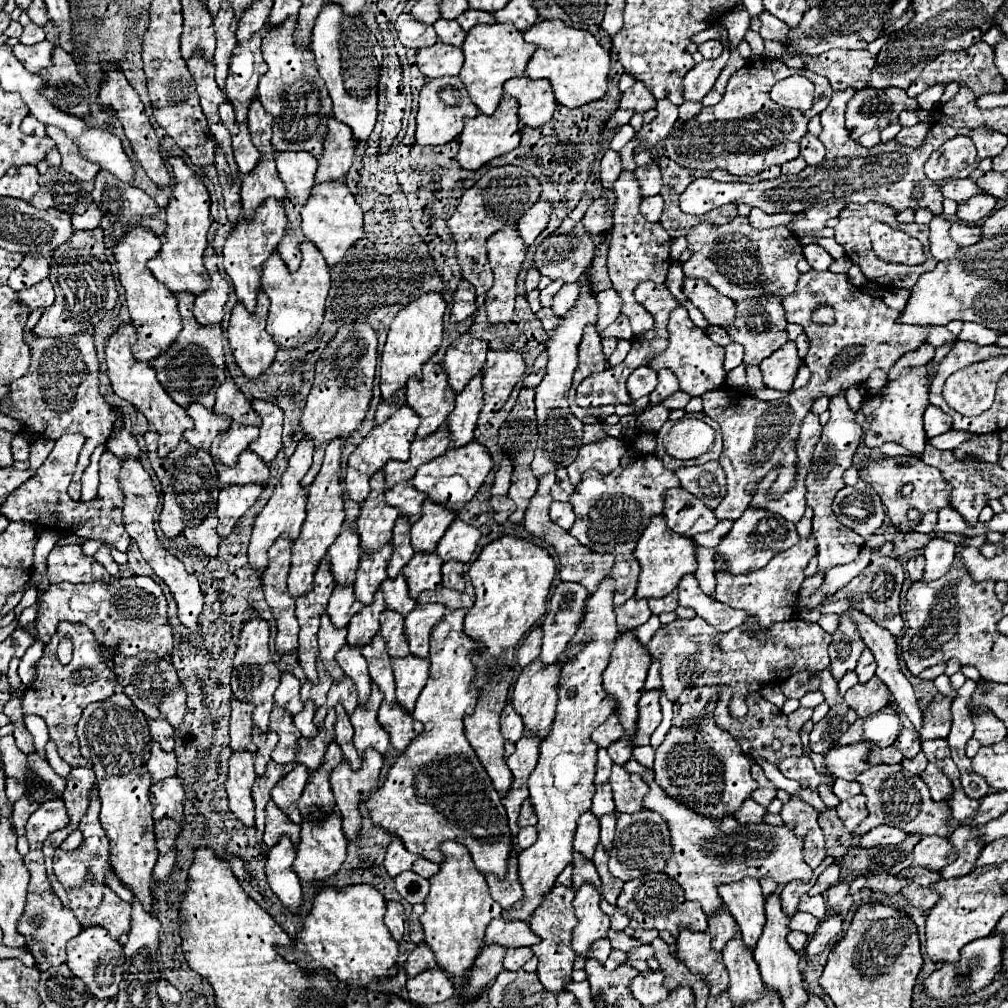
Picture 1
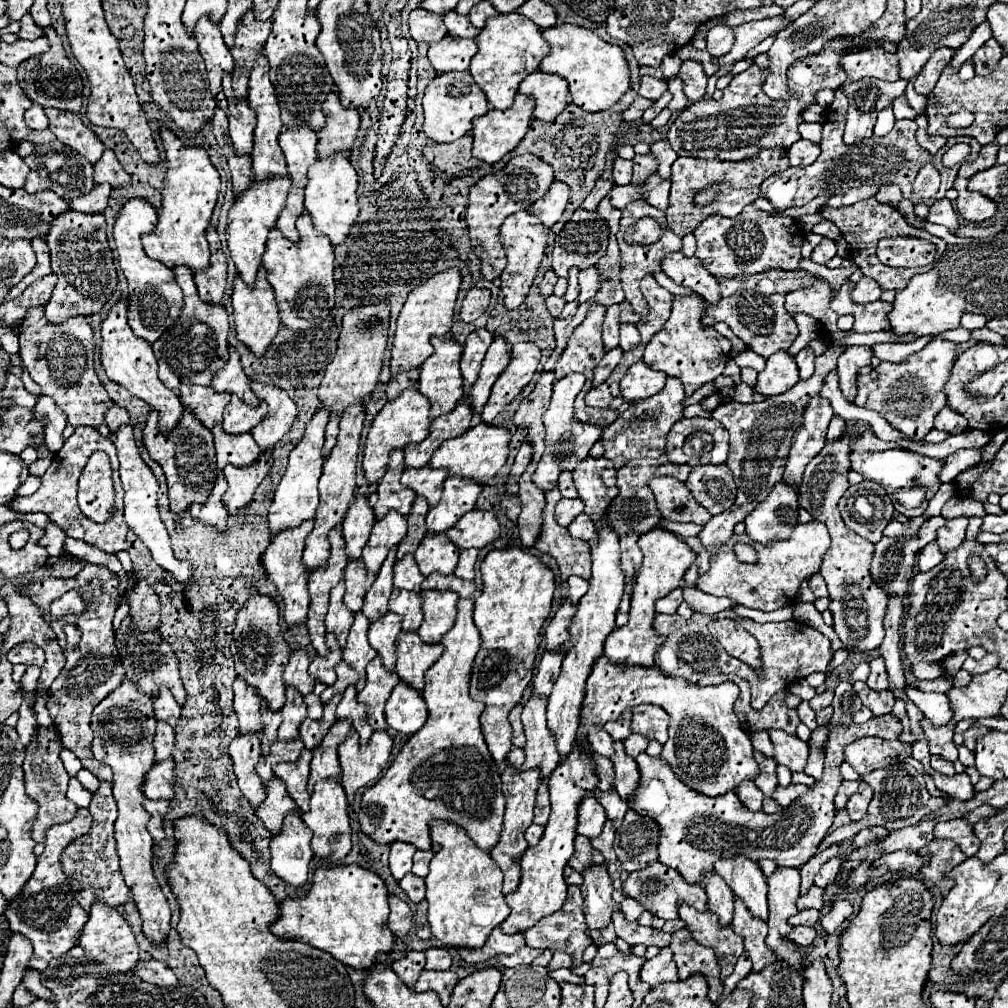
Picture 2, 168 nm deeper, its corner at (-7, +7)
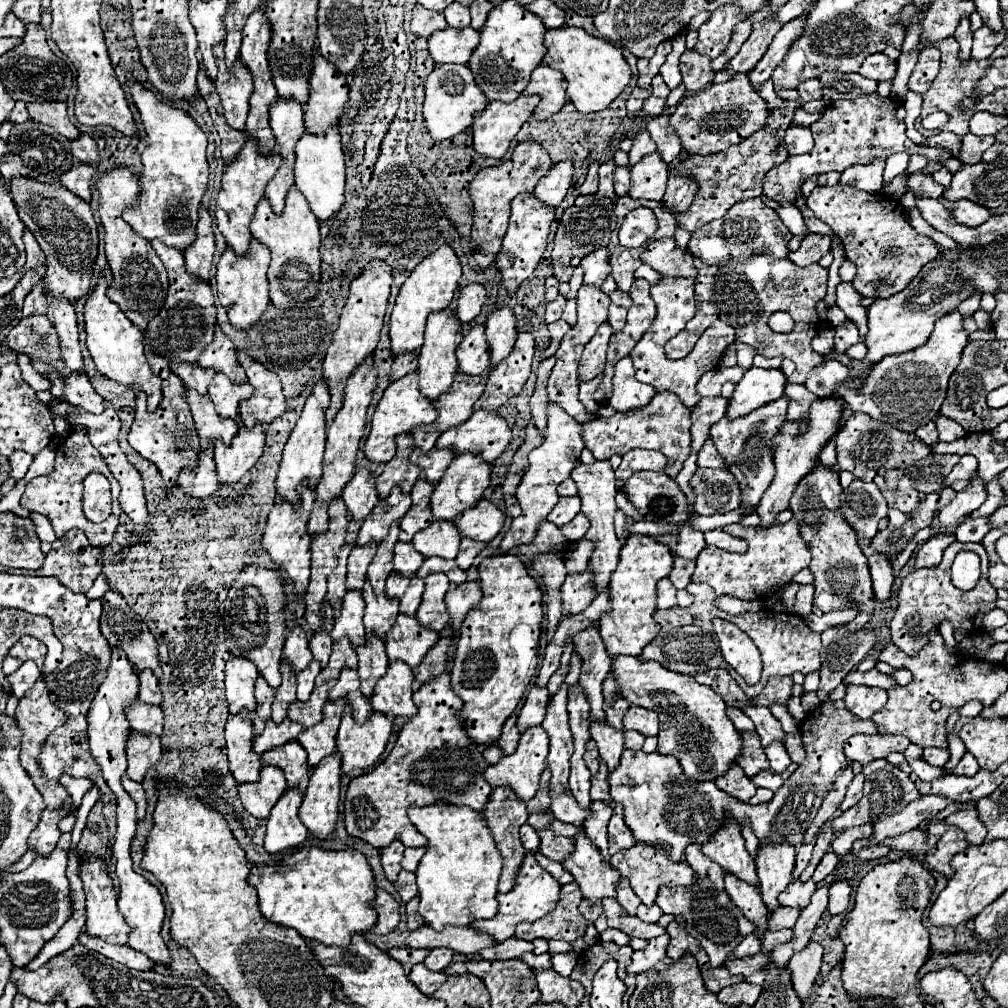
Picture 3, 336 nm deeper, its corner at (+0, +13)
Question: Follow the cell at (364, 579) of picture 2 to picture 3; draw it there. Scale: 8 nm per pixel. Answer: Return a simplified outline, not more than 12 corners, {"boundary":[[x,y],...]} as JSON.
{"boundary":[[378,544],[352,548],[346,590],[362,590]]}

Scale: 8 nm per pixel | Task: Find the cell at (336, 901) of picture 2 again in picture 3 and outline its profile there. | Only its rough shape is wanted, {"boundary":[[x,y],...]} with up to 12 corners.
{"boundary":[[358,850],[252,868],[266,920],[350,946],[376,924]]}

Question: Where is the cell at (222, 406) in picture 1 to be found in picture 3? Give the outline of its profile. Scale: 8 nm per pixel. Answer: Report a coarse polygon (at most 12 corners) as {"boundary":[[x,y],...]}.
{"boundary":[[216,326],[212,344],[198,358],[202,368],[248,382],[234,344]]}

